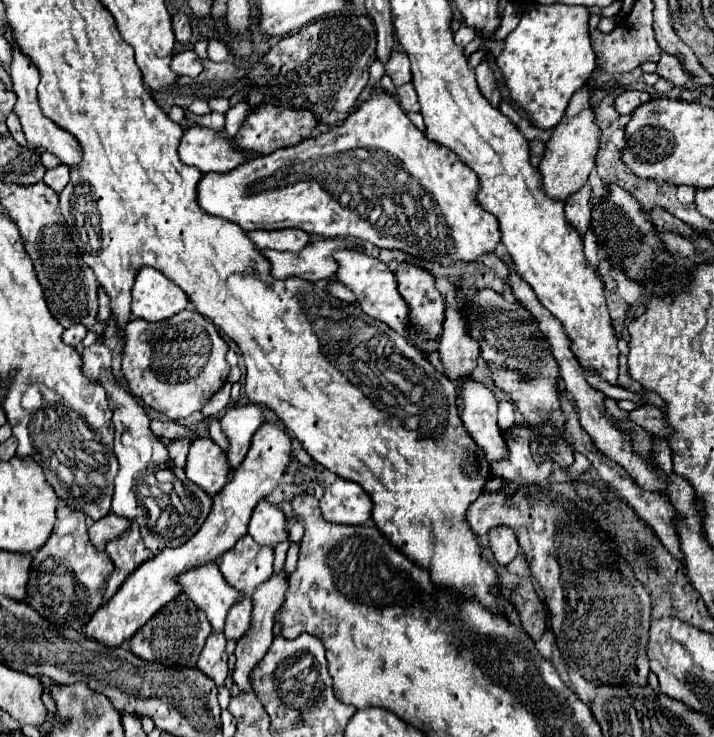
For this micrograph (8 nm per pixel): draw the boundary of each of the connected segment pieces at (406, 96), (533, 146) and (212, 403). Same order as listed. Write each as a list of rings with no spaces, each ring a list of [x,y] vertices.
[[[406,83],[406,85],[398,87],[396,89],[396,97],[398,97],[402,109],[406,109],[406,111],[418,111],[420,109],[418,97],[416,97],[416,91],[414,91],[412,83]]]
[[[530,141],[530,163],[532,163],[532,167],[538,167],[542,155],[544,155],[544,149],[546,149],[544,141]]]
[[[226,381],[220,390],[211,397],[202,409],[206,418],[217,416],[217,413],[223,411],[229,405],[231,402],[231,388],[232,385]]]

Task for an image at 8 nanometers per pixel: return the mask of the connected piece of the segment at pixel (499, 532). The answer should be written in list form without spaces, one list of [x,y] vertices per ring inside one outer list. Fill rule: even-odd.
[[[496,527],[490,531],[490,549],[496,557],[498,565],[508,565],[520,551],[520,545],[516,541],[516,533],[508,527]]]

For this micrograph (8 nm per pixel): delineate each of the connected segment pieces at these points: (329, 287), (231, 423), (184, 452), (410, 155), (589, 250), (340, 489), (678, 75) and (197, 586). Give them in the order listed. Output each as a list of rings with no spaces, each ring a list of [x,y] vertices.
[[[326,283],[324,285],[324,289],[328,291],[328,293],[332,293],[334,297],[338,297],[338,299],[344,299],[344,301],[348,301],[348,303],[358,303],[358,299],[356,299],[356,295],[346,287],[346,285],[342,285],[342,283]]]
[[[242,405],[242,407],[230,407],[226,411],[226,415],[222,417],[220,425],[224,435],[230,439],[230,451],[228,451],[228,461],[230,467],[238,467],[248,449],[250,449],[250,441],[252,435],[256,433],[256,429],[260,429],[260,423],[264,423],[264,415],[262,415],[262,407],[260,405]]]
[[[174,439],[168,443],[168,451],[170,451],[170,459],[174,465],[184,467],[186,465],[186,457],[188,457],[188,449],[190,449],[190,441],[188,439]]]
[[[374,91],[372,97],[362,103],[340,127],[336,127],[334,131],[326,131],[326,133],[320,133],[316,137],[308,137],[304,141],[300,141],[298,145],[292,145],[292,147],[284,147],[284,149],[278,149],[270,155],[264,155],[264,157],[256,157],[256,159],[250,159],[246,161],[244,165],[236,167],[234,171],[222,175],[222,173],[206,173],[200,183],[198,183],[198,205],[210,213],[210,215],[216,215],[216,217],[224,217],[228,221],[234,221],[238,223],[244,231],[254,231],[254,229],[302,229],[306,233],[312,233],[312,235],[322,235],[322,237],[328,237],[328,239],[334,239],[334,237],[356,237],[356,239],[362,239],[362,241],[370,241],[374,243],[376,247],[384,247],[384,249],[398,249],[398,251],[404,251],[412,257],[418,257],[418,259],[426,259],[426,261],[432,261],[432,263],[440,263],[440,265],[452,265],[456,261],[478,261],[482,255],[486,253],[494,253],[498,243],[500,243],[500,229],[498,229],[498,221],[492,213],[486,213],[476,201],[474,201],[474,193],[478,189],[478,177],[474,175],[474,171],[470,167],[466,167],[454,153],[450,153],[446,147],[440,147],[436,145],[434,141],[428,141],[426,135],[406,117],[406,113],[400,109],[398,101],[382,91]]]
[[[592,223],[584,235],[584,253],[586,253],[586,261],[588,265],[598,265],[598,255],[596,255],[596,235],[592,235]]]
[[[338,479],[324,491],[320,509],[324,519],[330,523],[362,525],[370,519],[372,499],[368,497],[368,493],[364,493],[364,489],[360,489],[360,485]]]
[[[662,50],[656,73],[658,73],[660,77],[664,77],[664,79],[672,81],[672,83],[674,83],[674,85],[678,85],[678,87],[684,87],[684,83],[688,81],[688,73],[684,73],[684,69],[682,69],[680,61],[678,61],[676,57],[672,57],[672,55],[664,53]]]
[[[214,563],[178,575],[178,583],[182,585],[182,593],[188,595],[208,615],[214,631],[224,629],[228,611],[232,605],[236,605],[236,601],[244,599],[240,591],[232,589],[224,581],[218,565]]]

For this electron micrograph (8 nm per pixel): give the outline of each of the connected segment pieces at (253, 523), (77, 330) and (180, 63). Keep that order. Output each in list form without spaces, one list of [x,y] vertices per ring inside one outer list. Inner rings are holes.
[[[260,501],[252,513],[248,535],[260,545],[274,547],[274,545],[286,541],[284,525],[286,525],[284,513],[276,505]]]
[[[76,323],[76,325],[72,325],[72,327],[68,327],[68,329],[64,331],[64,343],[76,347],[76,345],[82,343],[84,335],[86,335],[86,327],[80,325],[80,323]]]
[[[182,51],[172,59],[172,71],[178,75],[196,77],[202,69],[204,69],[202,61],[198,59],[198,55],[194,51]]]

